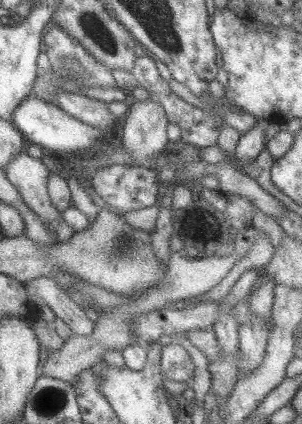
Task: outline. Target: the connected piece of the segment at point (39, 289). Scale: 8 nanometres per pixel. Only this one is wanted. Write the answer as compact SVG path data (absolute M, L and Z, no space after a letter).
M41 277L27 283L31 292L36 293L62 319L73 332L91 336L95 332L96 322L92 321L81 305L78 305L58 282L52 277Z

